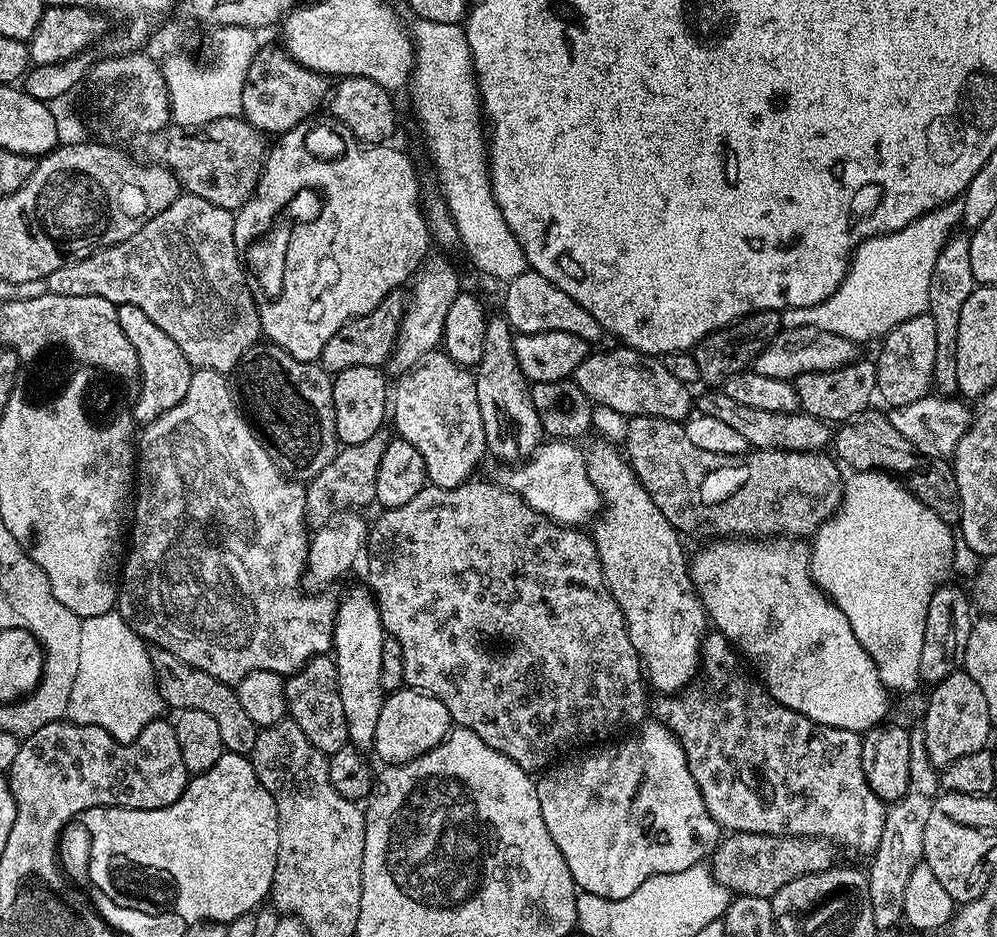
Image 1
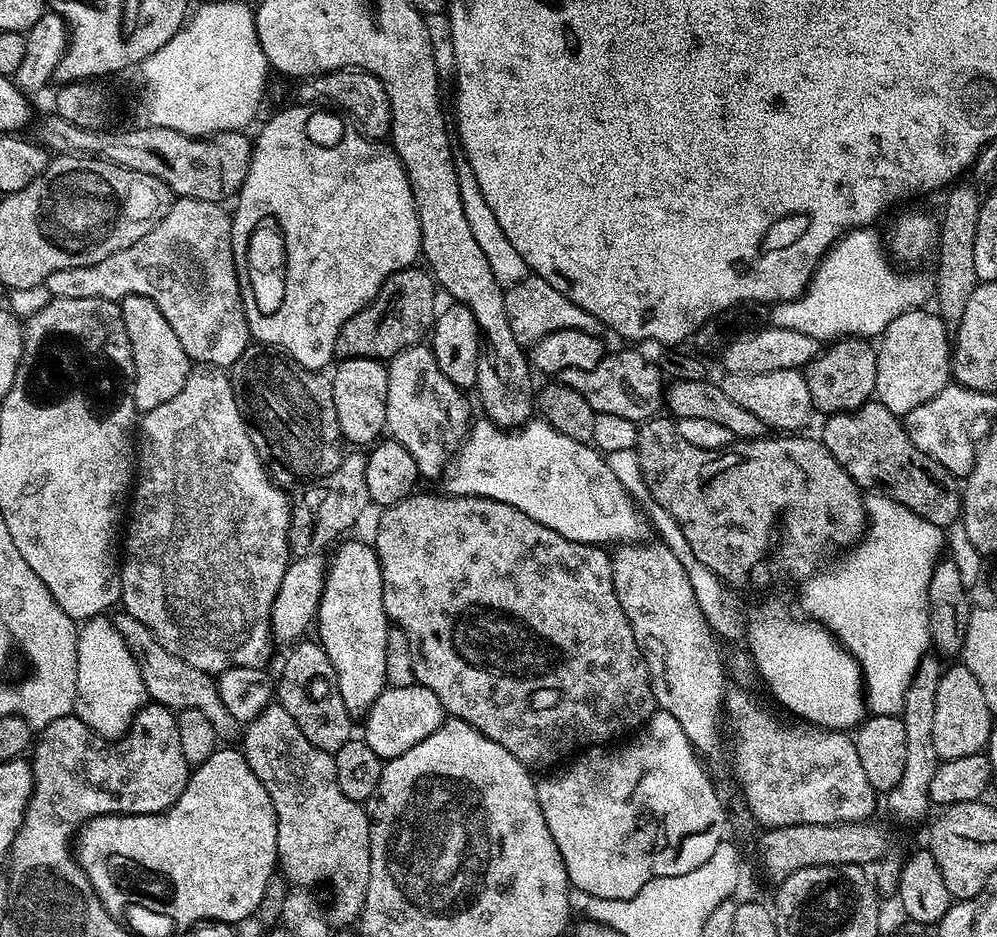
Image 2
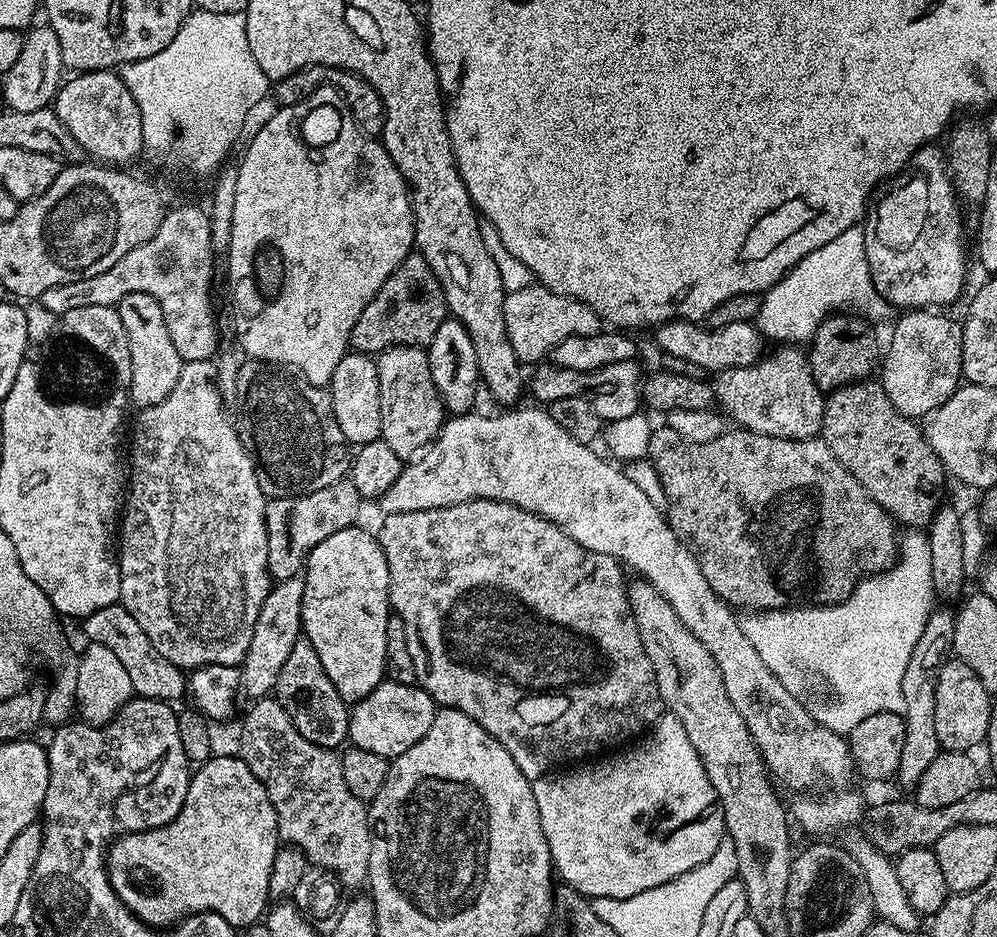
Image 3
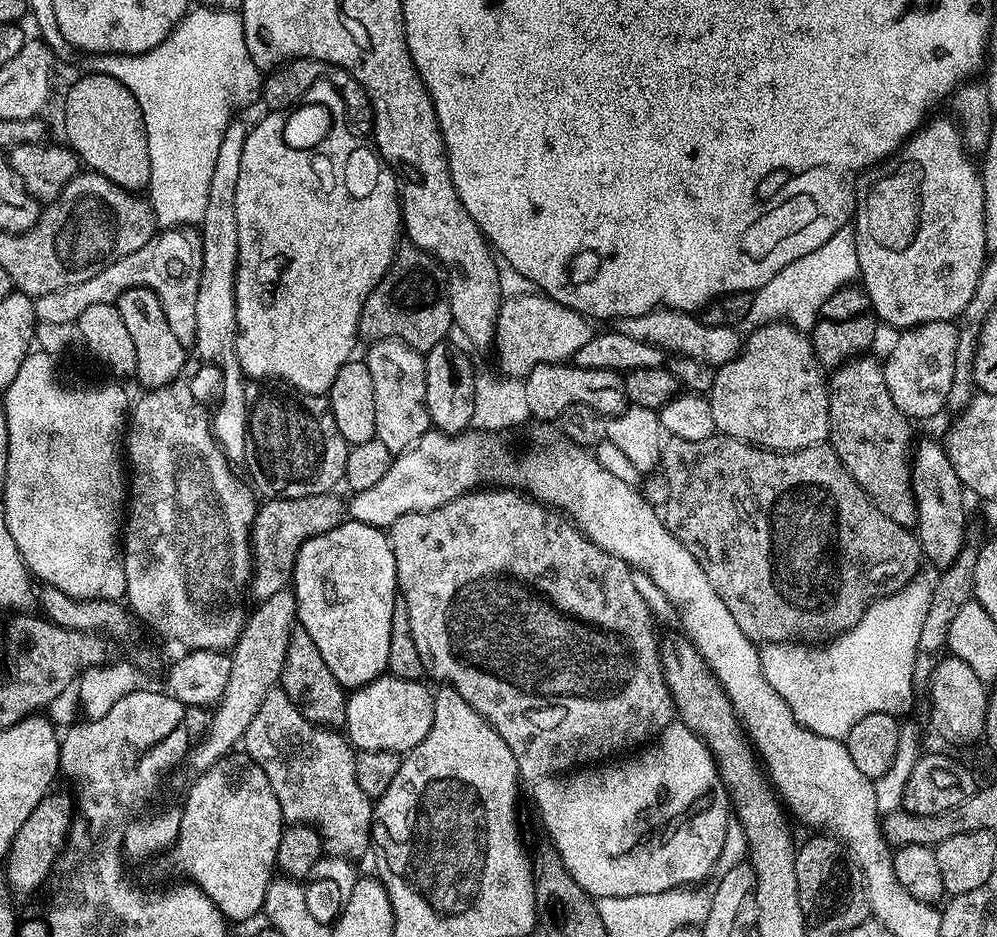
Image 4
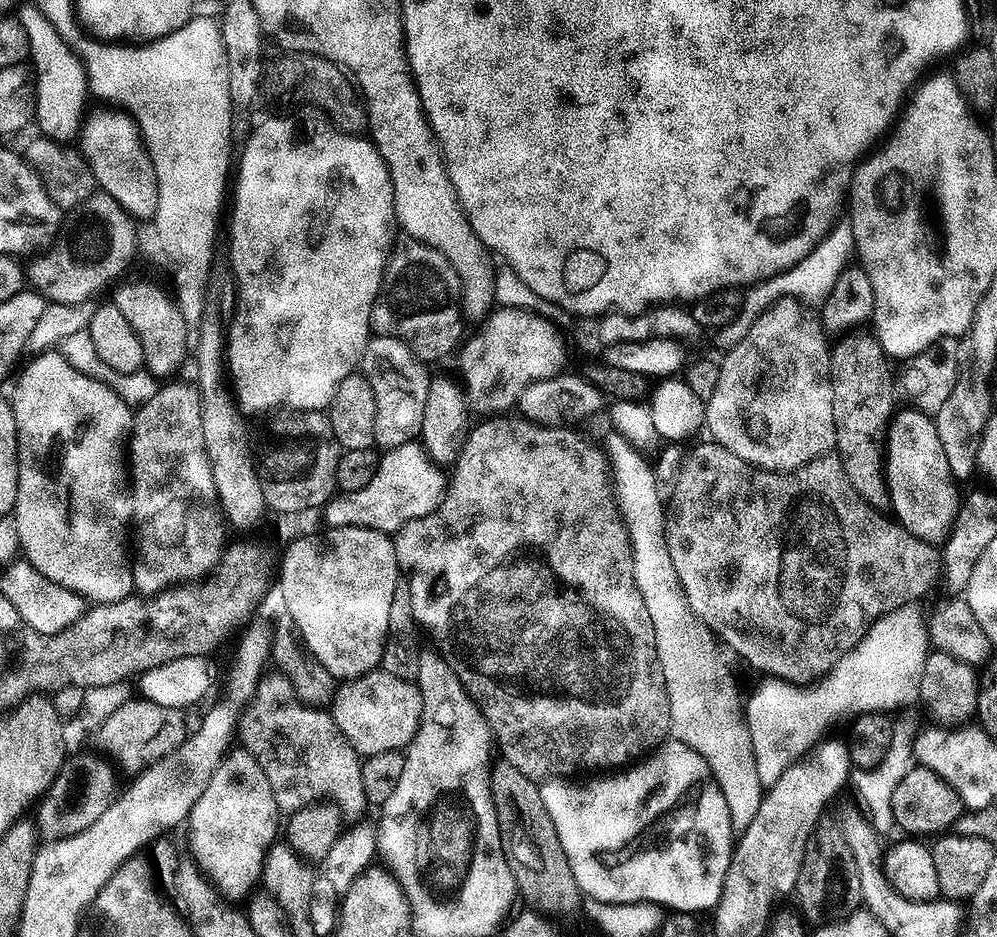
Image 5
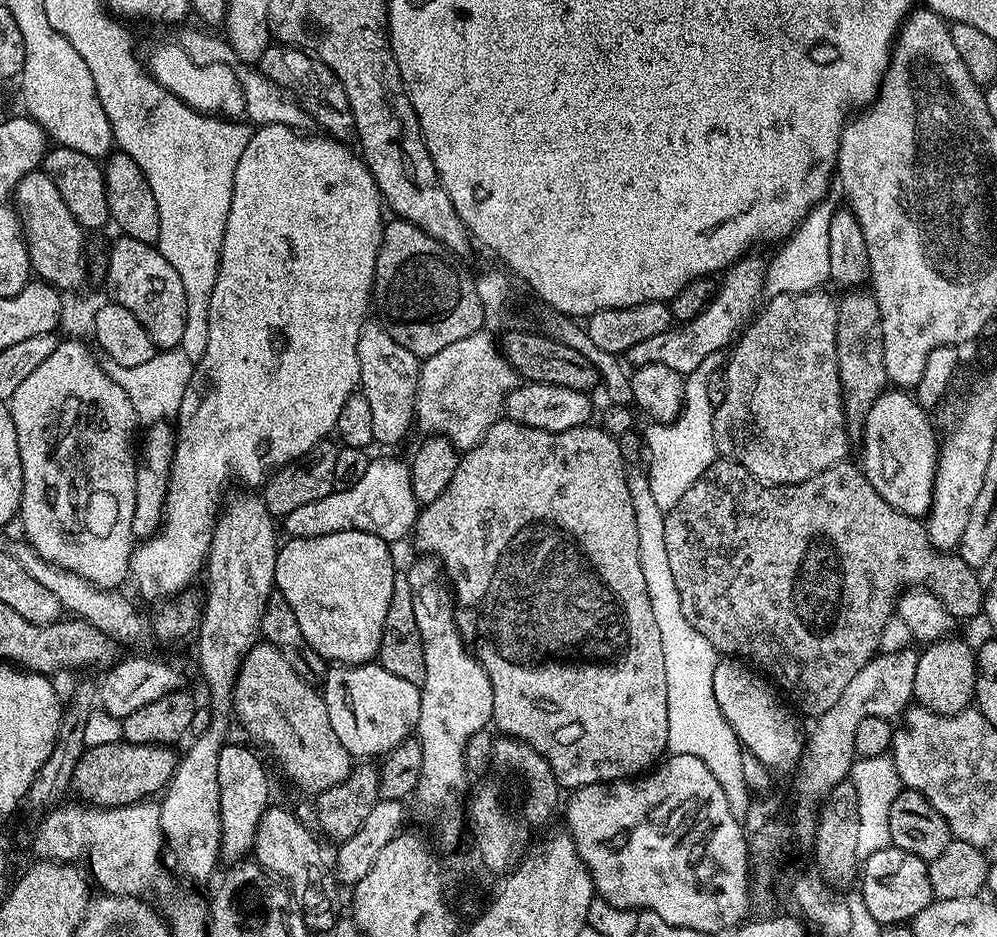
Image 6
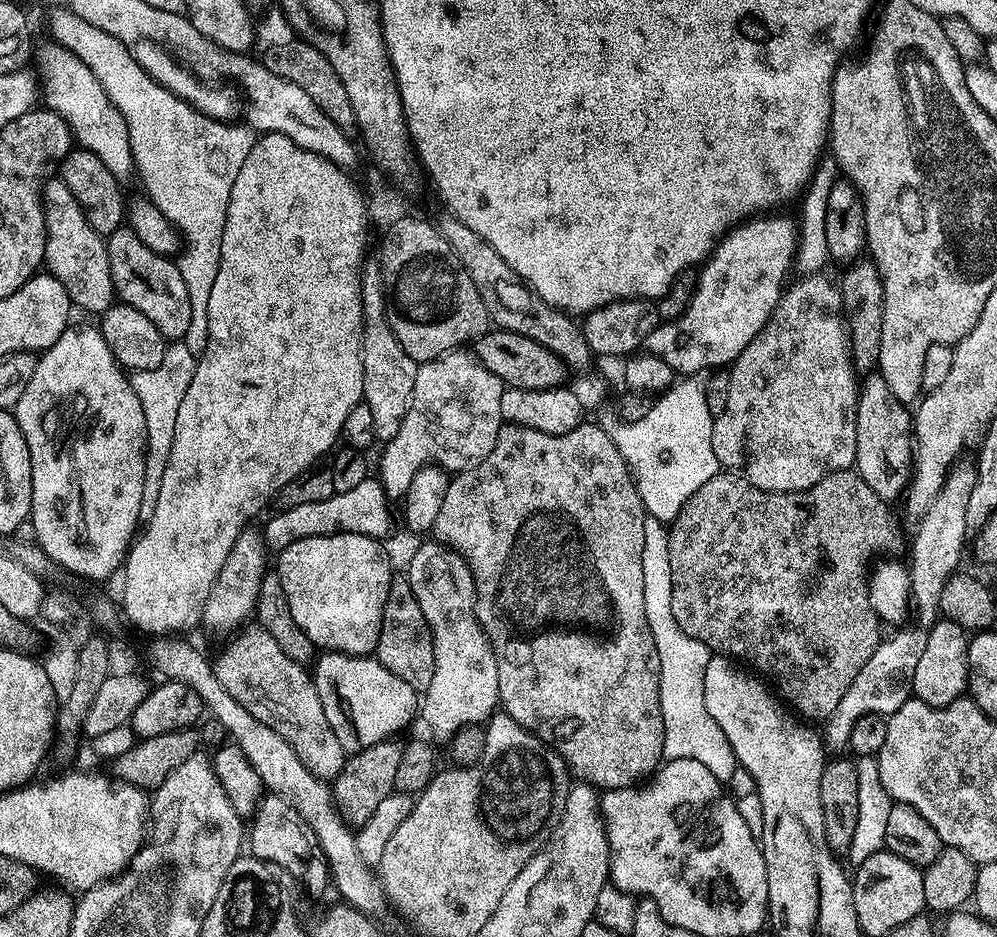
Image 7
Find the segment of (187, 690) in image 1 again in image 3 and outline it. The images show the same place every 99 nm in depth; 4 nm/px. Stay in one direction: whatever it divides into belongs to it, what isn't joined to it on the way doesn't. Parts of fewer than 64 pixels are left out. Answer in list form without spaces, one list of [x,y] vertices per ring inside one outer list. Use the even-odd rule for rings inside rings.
[[[117,602],[102,610],[94,610],[89,616],[83,617],[84,632],[89,641],[104,644],[126,666],[126,674],[130,674],[133,693],[145,700],[167,700],[177,702],[186,696],[186,676],[180,665],[170,662],[163,652],[156,649],[152,639],[138,626],[138,618],[126,610],[123,603]]]

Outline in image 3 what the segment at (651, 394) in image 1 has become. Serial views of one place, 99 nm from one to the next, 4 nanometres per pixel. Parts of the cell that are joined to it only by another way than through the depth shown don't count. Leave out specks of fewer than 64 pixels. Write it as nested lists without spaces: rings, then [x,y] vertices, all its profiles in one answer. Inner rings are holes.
[[[636,360],[626,362],[614,362],[602,366],[593,372],[582,370],[570,370],[558,368],[548,362],[537,367],[536,373],[530,376],[530,392],[537,396],[539,403],[544,406],[552,405],[559,399],[582,398],[594,408],[602,421],[617,420],[618,418],[630,418],[630,414],[641,411],[642,408],[642,371]],[[540,368],[540,369],[539,369]]]

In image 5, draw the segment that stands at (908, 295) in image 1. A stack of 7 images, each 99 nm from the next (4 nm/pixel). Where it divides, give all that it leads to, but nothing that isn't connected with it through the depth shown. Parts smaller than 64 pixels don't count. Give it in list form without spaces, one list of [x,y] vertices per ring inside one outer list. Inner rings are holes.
[[[837,219],[836,223],[832,225],[832,229],[822,238],[822,242],[818,242],[818,246],[814,246],[814,250],[810,250],[810,254],[806,254],[806,258],[802,258],[797,264],[778,273],[777,276],[751,285],[743,293],[744,301],[734,318],[734,322],[726,322],[726,326],[715,329],[711,333],[712,344],[717,348],[717,353],[723,354],[734,350],[734,346],[738,346],[738,342],[742,342],[742,338],[746,338],[750,326],[754,326],[754,322],[760,315],[775,300],[780,300],[783,296],[790,296],[794,300],[807,302],[812,306],[819,305],[828,297],[830,290],[834,290],[834,282],[838,282],[838,274],[849,263],[853,252],[851,219]]]

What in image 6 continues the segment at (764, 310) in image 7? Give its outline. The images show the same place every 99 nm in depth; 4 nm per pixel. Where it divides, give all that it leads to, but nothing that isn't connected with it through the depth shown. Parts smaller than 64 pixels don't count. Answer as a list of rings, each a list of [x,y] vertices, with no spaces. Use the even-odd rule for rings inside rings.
[[[749,254],[743,260],[736,261],[724,269],[712,301],[705,306],[702,314],[698,314],[692,320],[677,323],[662,334],[654,334],[654,338],[646,338],[646,342],[638,342],[638,346],[630,346],[630,350],[626,353],[627,363],[633,369],[647,364],[661,364],[670,366],[670,370],[687,374],[697,369],[706,359],[706,354],[724,352],[737,339],[738,333],[757,311],[756,299],[764,296],[765,271],[765,261],[760,261],[755,254]]]

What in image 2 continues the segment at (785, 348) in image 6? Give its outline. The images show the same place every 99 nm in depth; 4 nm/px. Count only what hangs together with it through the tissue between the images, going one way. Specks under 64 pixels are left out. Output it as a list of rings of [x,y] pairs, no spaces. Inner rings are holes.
[[[798,368],[790,370],[774,370],[770,374],[738,374],[727,373],[723,377],[722,386],[733,402],[738,402],[750,414],[760,419],[769,429],[777,428],[780,434],[796,434],[811,422],[814,417],[810,386],[806,382],[803,371]]]

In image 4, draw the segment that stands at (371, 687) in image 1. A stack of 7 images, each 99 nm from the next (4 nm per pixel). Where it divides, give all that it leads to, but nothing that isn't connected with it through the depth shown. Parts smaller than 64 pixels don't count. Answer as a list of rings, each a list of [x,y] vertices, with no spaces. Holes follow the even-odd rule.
[[[349,519],[326,534],[310,538],[298,550],[290,588],[296,598],[297,621],[314,638],[318,654],[345,689],[355,690],[385,675],[390,658],[390,622],[398,598],[396,563],[387,531]]]

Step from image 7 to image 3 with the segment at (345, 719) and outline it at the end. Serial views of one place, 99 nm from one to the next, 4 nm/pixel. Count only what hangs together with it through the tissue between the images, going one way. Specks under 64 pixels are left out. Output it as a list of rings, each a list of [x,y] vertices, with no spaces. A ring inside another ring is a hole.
[[[379,684],[366,698],[355,701],[348,718],[348,740],[355,747],[389,758],[401,756],[430,730],[438,705],[432,696],[416,684]]]

